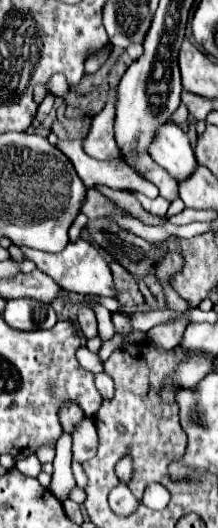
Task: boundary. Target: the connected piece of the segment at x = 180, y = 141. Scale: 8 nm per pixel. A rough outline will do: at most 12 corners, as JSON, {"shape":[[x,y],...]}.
{"shape":[[172,121],[156,129],[148,153],[176,181],[196,157]]}

